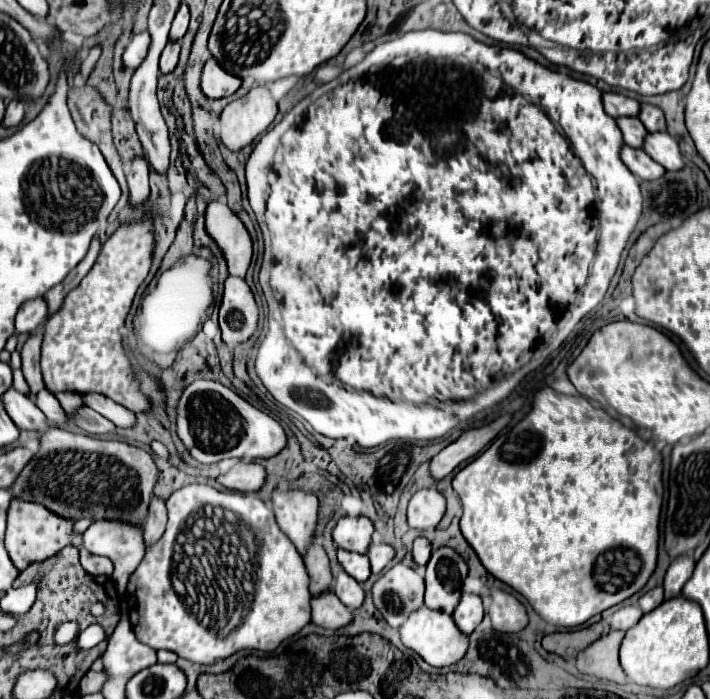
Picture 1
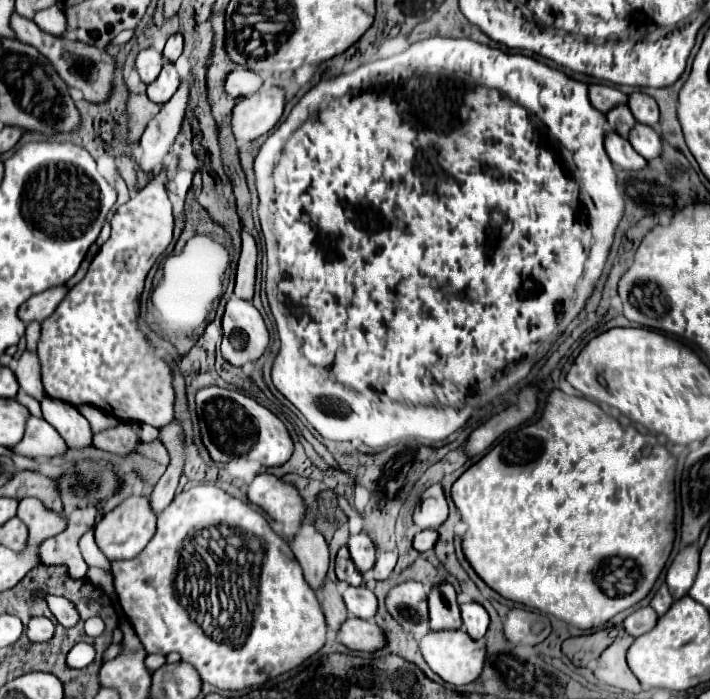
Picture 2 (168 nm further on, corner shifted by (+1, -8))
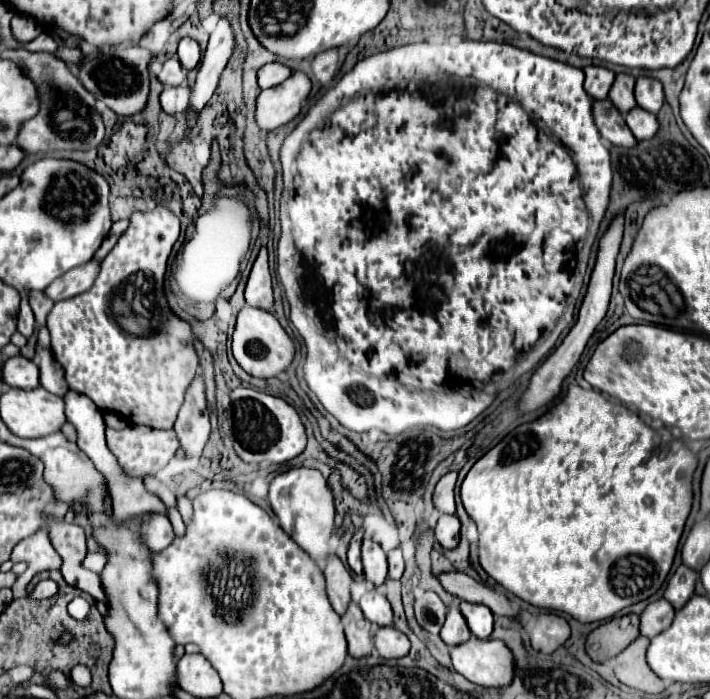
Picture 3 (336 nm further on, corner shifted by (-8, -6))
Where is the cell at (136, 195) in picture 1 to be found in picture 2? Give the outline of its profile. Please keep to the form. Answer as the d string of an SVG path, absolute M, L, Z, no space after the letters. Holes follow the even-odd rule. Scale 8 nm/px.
M188 73L182 79L182 85L174 93L174 97L168 103L164 103L160 113L148 123L148 127L140 139L142 151L136 159L136 165L142 171L150 171L150 169L162 165L162 159L172 149L176 135L180 133L184 115L186 115L192 81L194 81L194 77L192 77L192 73Z

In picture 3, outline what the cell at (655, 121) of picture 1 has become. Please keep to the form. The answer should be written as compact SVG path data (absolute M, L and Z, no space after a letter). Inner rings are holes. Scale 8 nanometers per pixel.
M639 77L637 85L635 85L635 99L637 99L637 105L641 109L657 115L665 103L661 83L657 79L651 79L651 77Z

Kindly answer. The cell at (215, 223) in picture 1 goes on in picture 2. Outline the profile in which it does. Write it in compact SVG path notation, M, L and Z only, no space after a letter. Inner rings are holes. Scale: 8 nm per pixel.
M242 231L242 253L236 271L236 289L234 295L244 301L252 301L256 283L256 243L254 237Z

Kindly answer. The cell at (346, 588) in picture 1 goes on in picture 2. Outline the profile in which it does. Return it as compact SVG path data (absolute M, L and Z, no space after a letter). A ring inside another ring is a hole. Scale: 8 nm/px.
M346 587L344 603L346 603L350 615L354 615L358 619L372 619L378 611L376 595L366 587Z

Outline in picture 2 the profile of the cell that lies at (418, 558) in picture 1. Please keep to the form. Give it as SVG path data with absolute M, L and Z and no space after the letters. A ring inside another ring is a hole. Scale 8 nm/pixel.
M424 529L414 537L414 549L420 551L420 553L426 553L436 545L436 541L438 541L438 531Z

